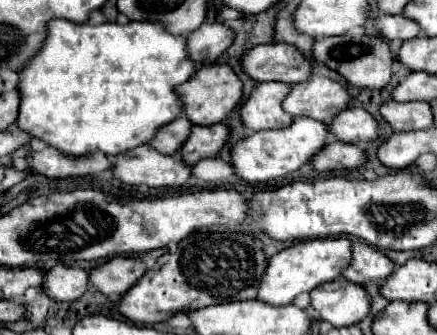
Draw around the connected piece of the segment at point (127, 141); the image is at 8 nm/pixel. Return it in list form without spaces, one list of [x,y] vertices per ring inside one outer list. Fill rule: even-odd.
[[[49,20],[47,22],[47,38],[43,42],[43,46],[39,48],[39,52],[25,64],[23,72],[19,72],[19,82],[17,82],[17,90],[21,94],[21,104],[19,104],[19,116],[17,116],[17,126],[29,134],[31,138],[43,140],[45,144],[65,152],[65,154],[87,154],[87,152],[103,152],[103,154],[119,154],[131,148],[137,148],[143,144],[143,140],[147,140],[147,136],[151,136],[151,132],[155,132],[155,128],[159,128],[159,124],[167,124],[167,120],[173,120],[175,116],[181,114],[181,102],[175,94],[175,86],[185,82],[191,74],[195,72],[195,64],[187,58],[185,52],[185,38],[179,36],[171,36],[165,32],[165,28],[161,28],[155,22],[127,22],[127,24],[117,24],[117,22],[105,22],[99,26],[91,26],[91,24],[67,24],[67,20]]]

